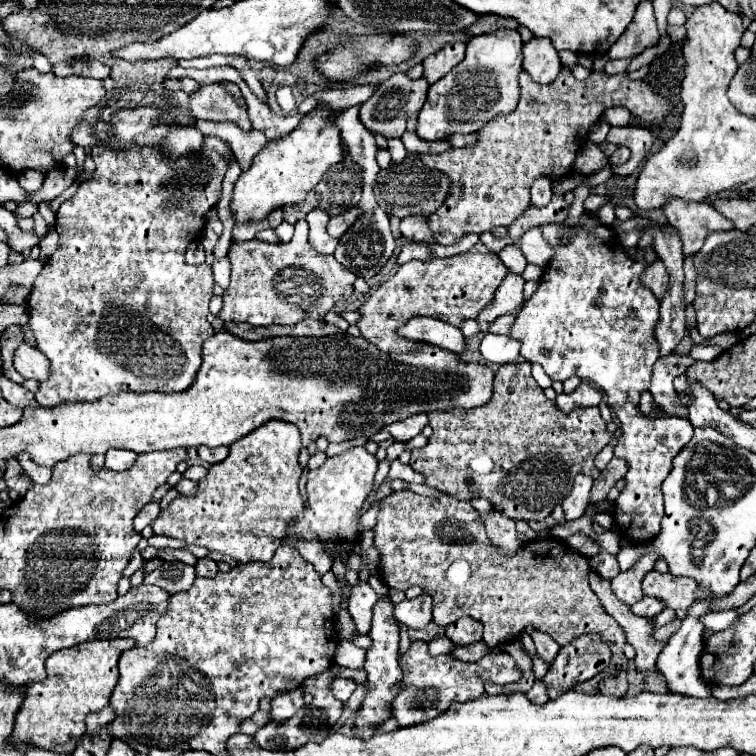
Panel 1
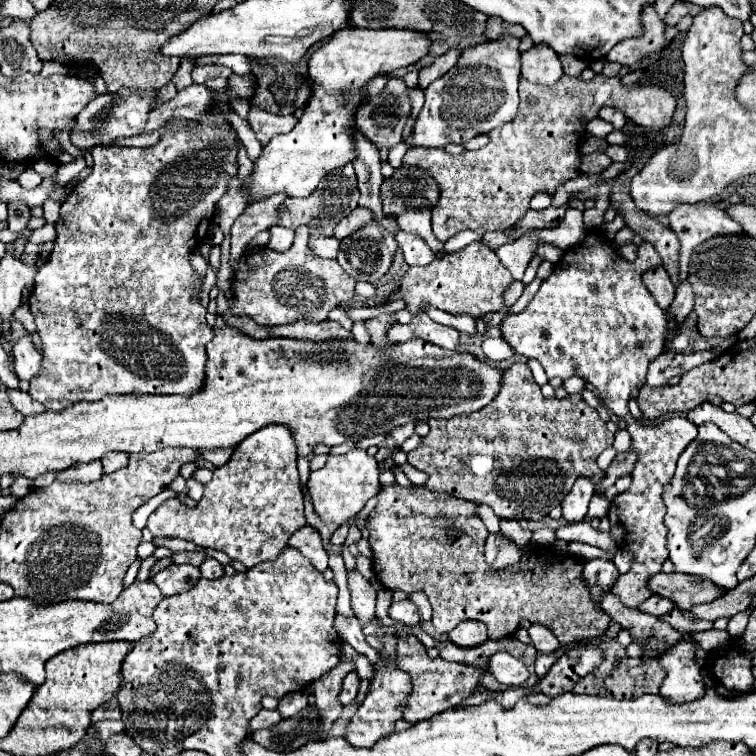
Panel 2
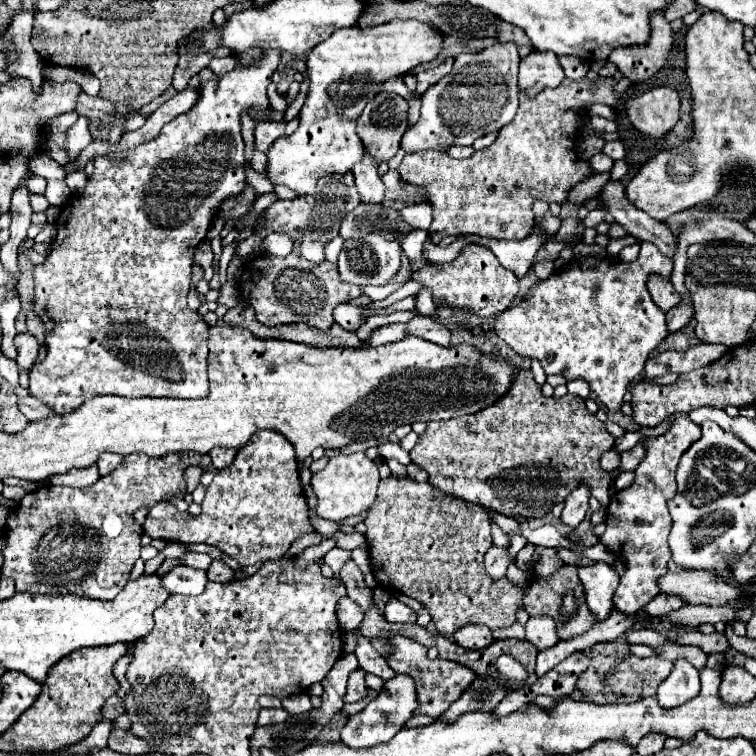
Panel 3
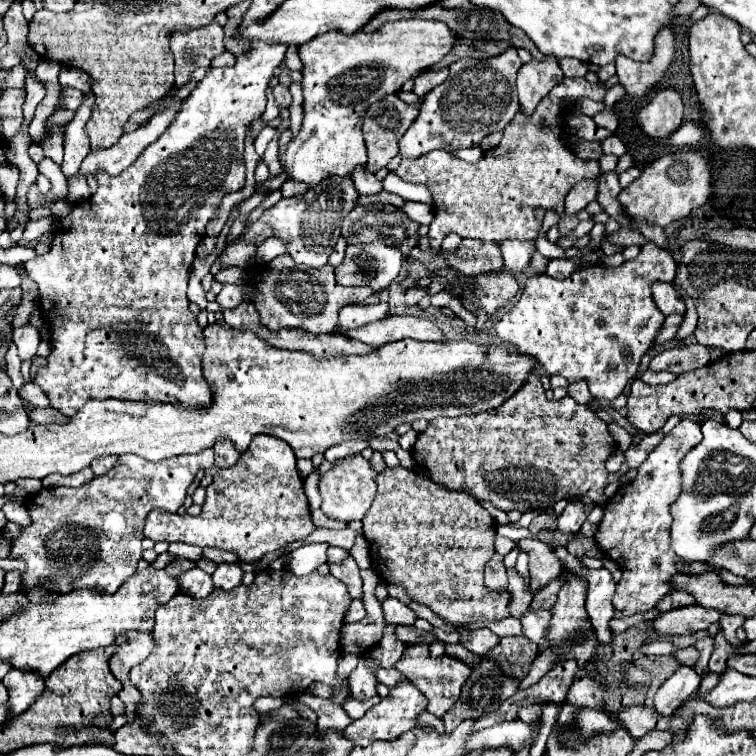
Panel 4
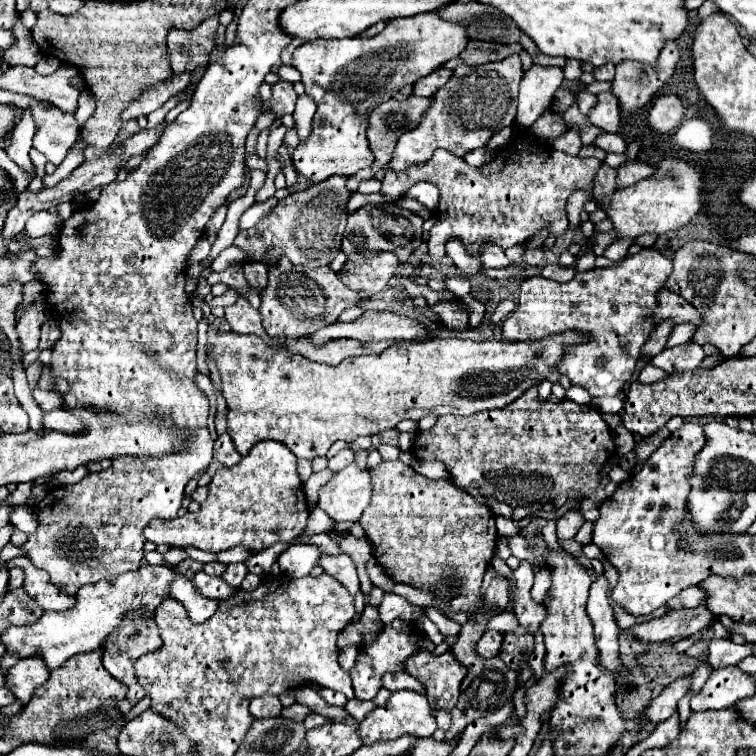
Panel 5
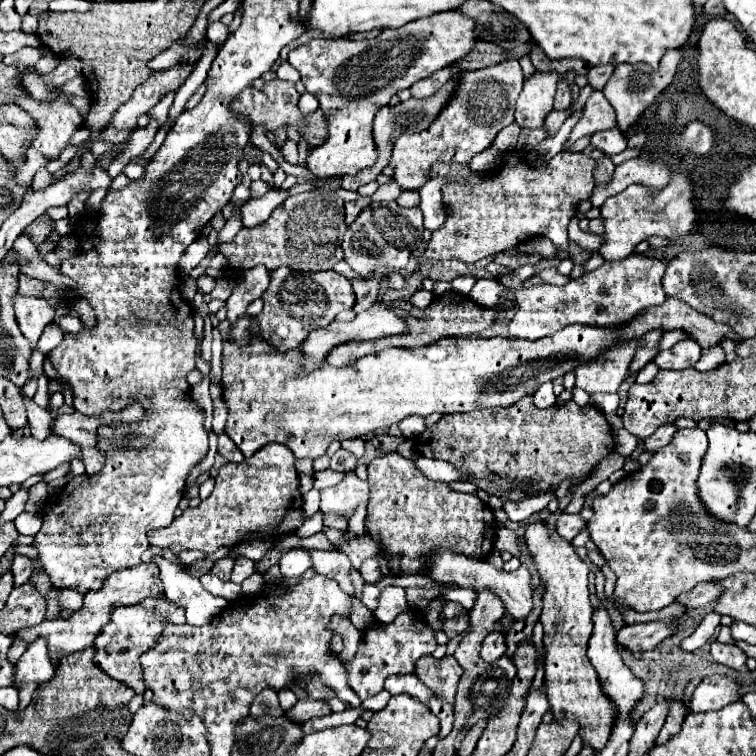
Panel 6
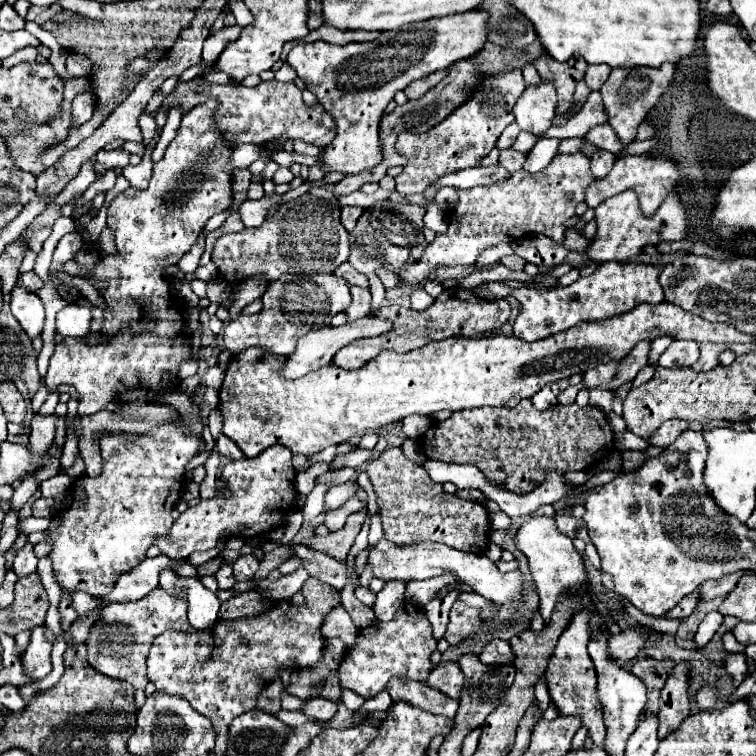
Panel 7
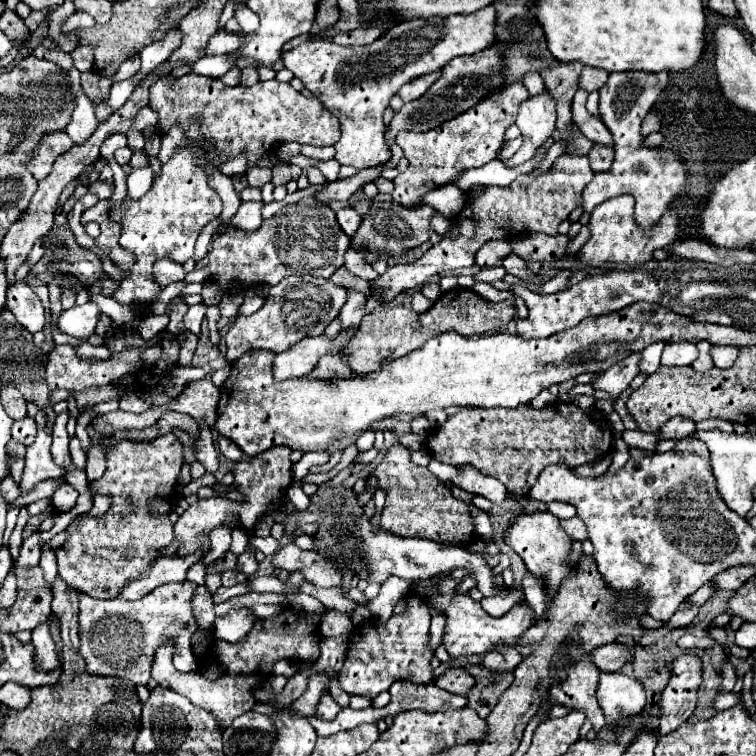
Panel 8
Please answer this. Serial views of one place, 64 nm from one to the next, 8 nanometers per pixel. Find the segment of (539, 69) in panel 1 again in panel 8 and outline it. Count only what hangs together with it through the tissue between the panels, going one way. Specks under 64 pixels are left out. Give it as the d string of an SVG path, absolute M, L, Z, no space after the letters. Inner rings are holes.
M542 92L536 96L530 96L520 104L516 126L522 130L524 146L506 162L526 162L534 156L536 148L550 138L554 126L556 126L556 100L550 92Z

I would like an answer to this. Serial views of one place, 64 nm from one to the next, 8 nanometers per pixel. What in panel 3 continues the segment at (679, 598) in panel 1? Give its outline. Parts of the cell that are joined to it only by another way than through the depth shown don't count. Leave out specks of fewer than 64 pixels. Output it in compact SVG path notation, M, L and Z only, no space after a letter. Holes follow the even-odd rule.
M692 570L668 572L658 582L658 588L662 594L680 596L686 604L736 606L736 602L744 596L740 588L728 586L722 580L718 580L716 576L710 576L708 572L692 572Z

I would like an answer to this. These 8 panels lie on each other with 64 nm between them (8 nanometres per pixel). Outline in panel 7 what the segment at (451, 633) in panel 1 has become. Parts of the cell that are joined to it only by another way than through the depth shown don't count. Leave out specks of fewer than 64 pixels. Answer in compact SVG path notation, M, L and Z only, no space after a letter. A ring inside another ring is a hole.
M500 638L486 642L484 650L480 654L480 660L484 664L508 664L508 662L512 662L512 658L514 658L514 652L512 652L510 644Z

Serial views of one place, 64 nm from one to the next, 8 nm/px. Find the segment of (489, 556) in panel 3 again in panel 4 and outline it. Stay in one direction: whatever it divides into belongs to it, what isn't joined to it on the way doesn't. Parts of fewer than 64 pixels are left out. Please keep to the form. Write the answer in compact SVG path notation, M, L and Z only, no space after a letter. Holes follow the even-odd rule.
M498 552L488 560L486 564L486 586L490 590L502 590L508 586L508 576L506 576L506 566L504 566L504 556Z

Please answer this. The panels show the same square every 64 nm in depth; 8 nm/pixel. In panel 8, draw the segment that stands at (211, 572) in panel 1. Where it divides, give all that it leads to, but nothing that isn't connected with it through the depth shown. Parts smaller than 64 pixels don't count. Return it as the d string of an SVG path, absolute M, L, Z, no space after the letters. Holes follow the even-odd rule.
M244 552L238 556L238 564L236 564L236 572L242 572L246 576L252 576L258 568L258 560L254 558L252 552Z

